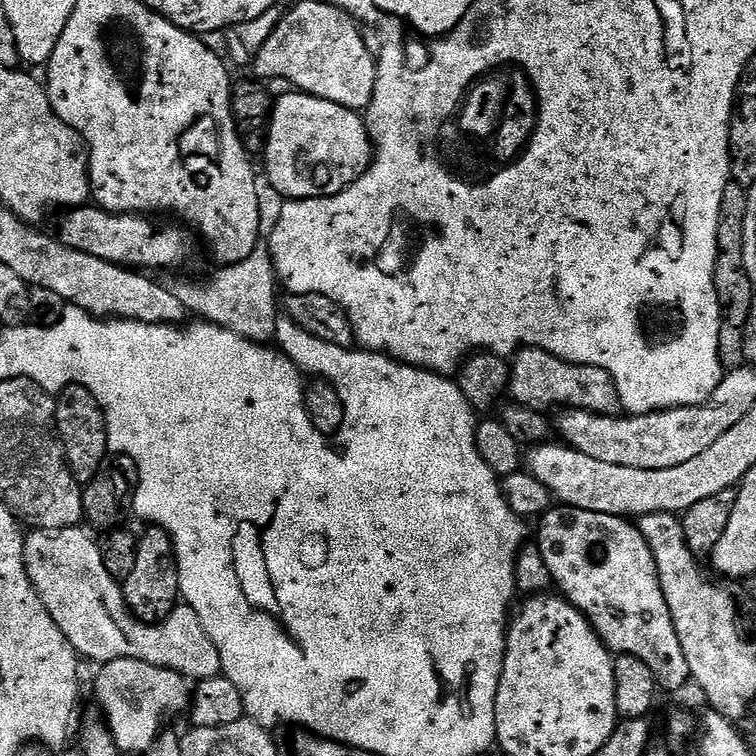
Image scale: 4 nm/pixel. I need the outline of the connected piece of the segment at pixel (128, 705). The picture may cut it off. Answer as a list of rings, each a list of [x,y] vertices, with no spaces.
[[[127,656],[103,665],[97,672],[95,703],[106,717],[121,753],[143,754],[165,727],[164,715],[176,716],[189,707],[189,681],[172,668],[159,668]]]

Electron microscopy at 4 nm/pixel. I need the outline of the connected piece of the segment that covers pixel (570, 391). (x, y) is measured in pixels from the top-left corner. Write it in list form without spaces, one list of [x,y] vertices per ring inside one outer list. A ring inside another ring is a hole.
[[[522,348],[510,364],[512,379],[510,396],[515,403],[543,409],[544,404],[564,404],[568,408],[584,408],[611,416],[621,411],[618,386],[606,370],[589,364],[572,364],[542,348]]]

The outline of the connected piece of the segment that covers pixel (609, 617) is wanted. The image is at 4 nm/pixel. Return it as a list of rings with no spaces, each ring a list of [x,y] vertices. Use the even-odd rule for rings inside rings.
[[[561,504],[555,505],[545,512],[539,519],[538,524],[540,526],[538,528],[538,541],[536,541],[536,544],[546,561],[547,568],[550,570],[555,587],[566,600],[570,601],[575,608],[579,609],[587,617],[592,624],[592,628],[598,633],[603,643],[607,645],[609,651],[617,655],[635,656],[640,661],[646,662],[646,666],[649,666],[651,672],[655,674],[657,685],[661,691],[678,692],[685,685],[688,686],[691,681],[691,676],[689,674],[686,656],[682,652],[682,644],[678,639],[678,632],[674,628],[673,618],[670,615],[669,606],[666,604],[665,595],[662,594],[660,577],[657,575],[657,563],[654,562],[653,552],[650,550],[645,536],[641,534],[639,527],[625,517],[598,514],[597,511],[582,510],[581,508]]]

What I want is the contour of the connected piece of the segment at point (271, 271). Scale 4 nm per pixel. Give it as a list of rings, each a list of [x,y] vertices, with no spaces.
[[[262,238],[242,262],[225,265],[210,280],[192,280],[180,272],[163,277],[166,290],[178,298],[185,311],[196,313],[199,319],[228,327],[232,332],[256,343],[271,343],[276,336],[280,319],[276,298],[276,267],[273,265],[271,241]]]

